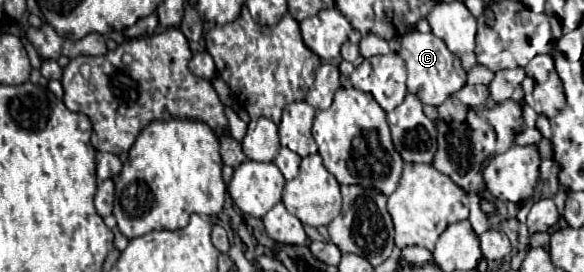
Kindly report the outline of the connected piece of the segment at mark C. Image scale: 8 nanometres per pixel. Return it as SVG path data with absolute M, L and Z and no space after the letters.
M408 31L402 37L402 49L400 49L400 57L406 63L406 71L408 71L408 91L414 93L422 103L430 103L430 105L440 105L442 101L446 101L452 93L456 93L460 87L466 85L466 71L460 63L460 59L448 51L446 43L438 37L434 37L432 33L420 33L420 31Z

